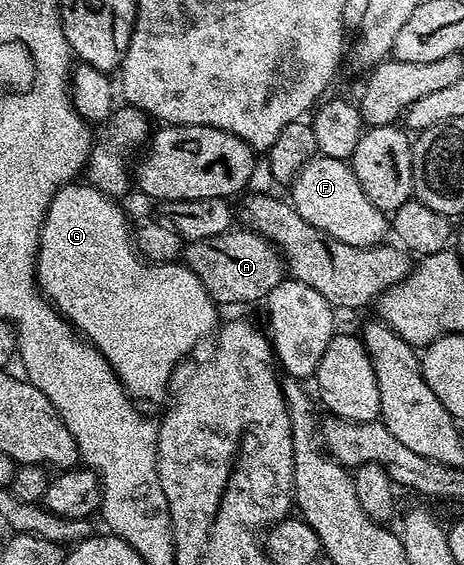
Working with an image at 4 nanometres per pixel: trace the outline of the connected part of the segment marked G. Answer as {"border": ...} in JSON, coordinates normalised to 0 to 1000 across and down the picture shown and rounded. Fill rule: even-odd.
{"border":[[[164,319],[149,327],[129,331],[121,345],[114,347],[108,368],[95,384],[95,402],[86,405],[86,439],[78,446],[78,497],[84,504],[86,519],[93,520],[95,526],[155,572],[157,579],[162,579],[188,604],[205,612],[209,623],[241,646],[241,657],[256,665],[267,688],[276,692],[287,706],[304,708],[302,704],[313,704],[319,712],[345,712],[353,704],[356,710],[358,699],[366,690],[373,655],[425,618],[420,612],[429,609],[431,598],[444,596],[448,589],[455,593],[459,586],[468,582],[468,536],[459,535],[455,524],[444,517],[435,496],[427,496],[427,488],[407,471],[399,471],[386,462],[321,464],[308,455],[297,453],[297,437],[289,427],[289,407],[280,393],[276,400],[276,386],[267,381],[265,368],[256,365],[261,359],[252,356],[252,352],[235,350],[233,345],[218,340],[209,329],[183,326],[179,320],[175,322],[177,324],[172,324],[172,319]]]}

